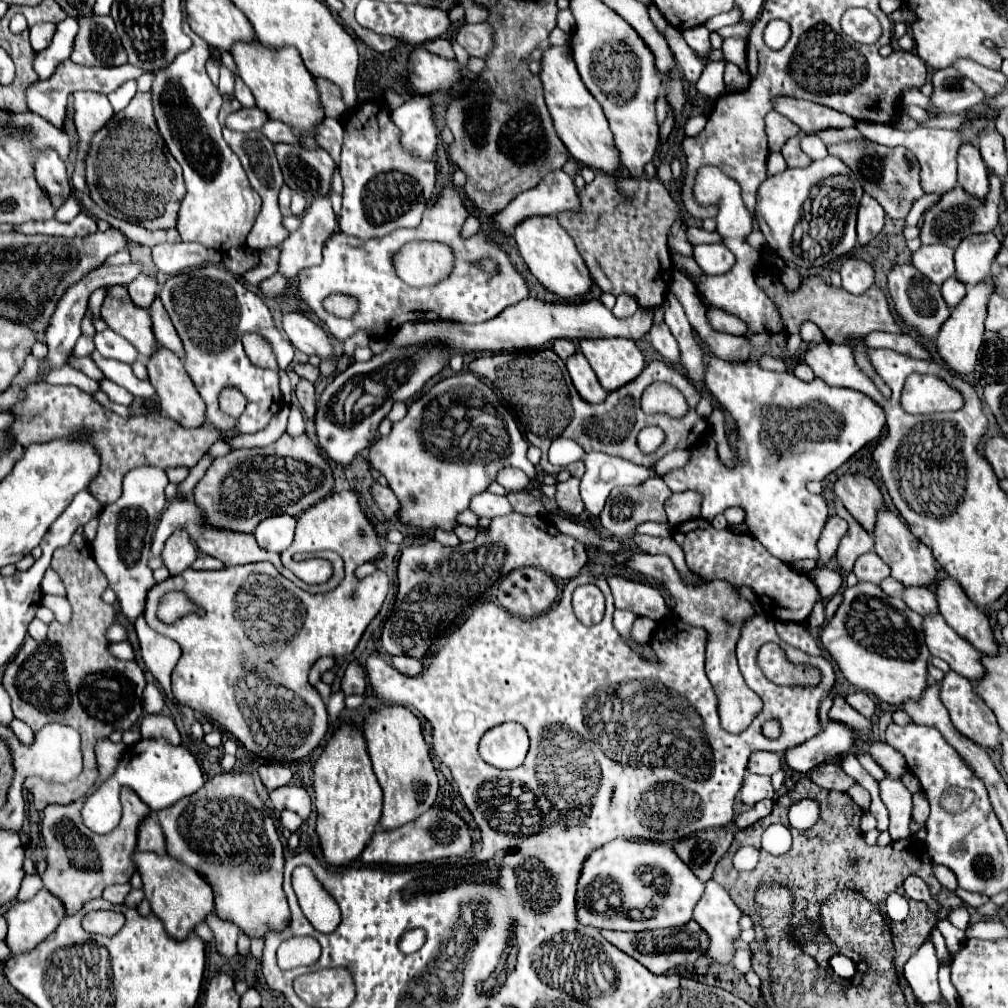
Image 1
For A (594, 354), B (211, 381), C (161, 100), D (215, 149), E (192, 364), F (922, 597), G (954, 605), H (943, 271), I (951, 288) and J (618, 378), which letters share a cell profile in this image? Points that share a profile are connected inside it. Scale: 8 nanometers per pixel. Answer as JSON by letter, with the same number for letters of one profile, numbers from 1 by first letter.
{"A":1,"B":2,"C":3,"D":3,"E":2,"F":4,"G":5,"H":6,"I":7,"J":1}

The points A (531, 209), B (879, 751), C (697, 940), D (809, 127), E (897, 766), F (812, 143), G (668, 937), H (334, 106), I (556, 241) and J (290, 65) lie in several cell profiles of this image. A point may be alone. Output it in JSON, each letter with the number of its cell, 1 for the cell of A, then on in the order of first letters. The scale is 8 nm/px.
{"A":1,"B":2,"C":3,"D":4,"E":2,"F":5,"G":3,"H":6,"I":7,"J":8}

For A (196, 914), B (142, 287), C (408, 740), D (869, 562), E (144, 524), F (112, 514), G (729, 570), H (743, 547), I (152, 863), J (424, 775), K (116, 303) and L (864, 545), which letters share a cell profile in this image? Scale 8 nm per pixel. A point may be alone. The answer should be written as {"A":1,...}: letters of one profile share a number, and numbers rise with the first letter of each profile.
{"A":1,"B":2,"C":3,"D":4,"E":5,"F":5,"G":6,"H":6,"I":1,"J":3,"K":7,"L":8}

